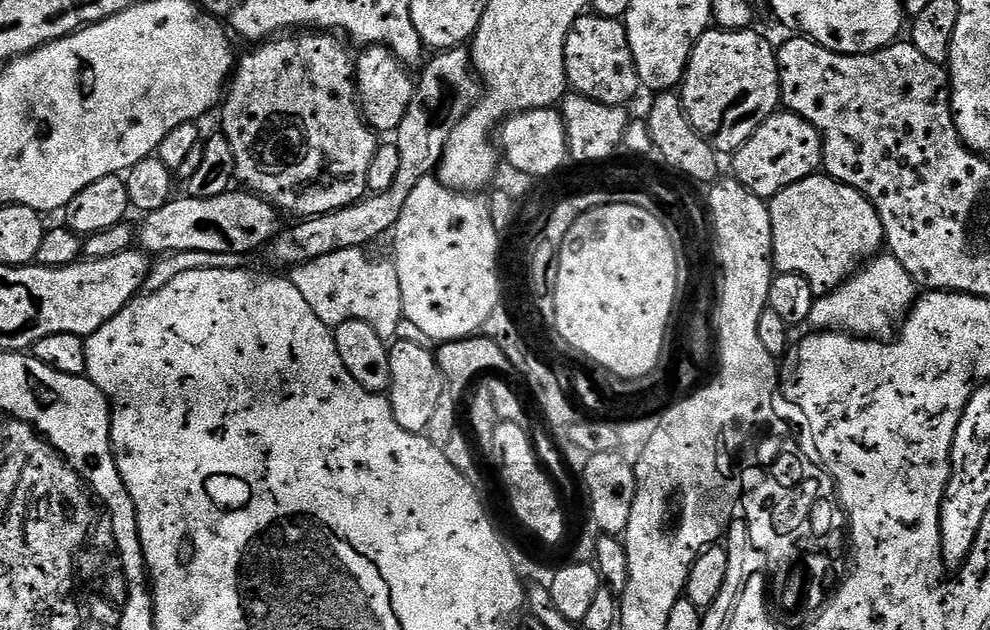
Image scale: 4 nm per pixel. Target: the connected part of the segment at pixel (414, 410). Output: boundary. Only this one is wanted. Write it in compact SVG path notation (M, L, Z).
M396 340L389 347L388 357L390 358L390 382L386 395L390 406L394 410L394 418L398 422L398 426L402 426L402 430L407 432L427 433L430 426L430 417L433 416L434 409L438 407L438 398L442 398L442 394L446 391L444 375L440 373L440 367L433 349L423 348L413 342Z

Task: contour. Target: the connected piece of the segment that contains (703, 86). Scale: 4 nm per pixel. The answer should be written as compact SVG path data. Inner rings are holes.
M708 30L692 48L682 81L682 103L688 121L703 140L709 140L717 153L735 154L744 143L781 107L780 79L776 48L755 30Z

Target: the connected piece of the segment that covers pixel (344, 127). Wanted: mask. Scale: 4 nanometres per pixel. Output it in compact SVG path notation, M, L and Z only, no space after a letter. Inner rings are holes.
M304 30L299 34L284 34L279 38L269 38L257 43L253 52L239 57L236 70L232 73L231 81L222 101L224 108L224 128L222 134L230 142L234 150L236 163L236 179L249 192L263 196L276 205L281 213L296 216L292 218L311 218L345 208L364 199L368 192L366 174L370 174L370 162L374 162L374 154L378 147L377 133L373 132L364 119L364 111L360 109L360 94L356 91L356 65L353 53L348 53L349 45L339 35L329 34L324 30Z

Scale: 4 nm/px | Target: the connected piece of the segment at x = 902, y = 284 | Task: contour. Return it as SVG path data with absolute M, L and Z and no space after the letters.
M880 254L867 261L833 292L815 297L807 323L816 330L843 330L861 338L888 338L903 321L917 296L917 285L912 283L910 274L902 270L902 262L890 254Z

